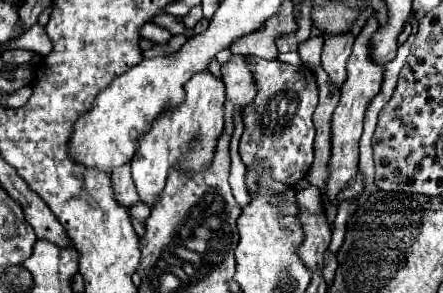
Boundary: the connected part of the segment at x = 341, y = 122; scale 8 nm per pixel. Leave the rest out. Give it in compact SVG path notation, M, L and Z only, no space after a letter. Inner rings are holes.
M371 17L367 25L361 29L361 33L355 37L353 53L347 61L347 81L341 85L341 101L333 113L333 153L329 163L329 183L327 183L327 197L331 201L337 201L339 191L347 185L349 179L353 179L359 171L359 139L363 133L363 117L367 111L369 101L379 93L381 81L383 81L383 67L375 65L369 57L369 39L379 27L377 19Z

